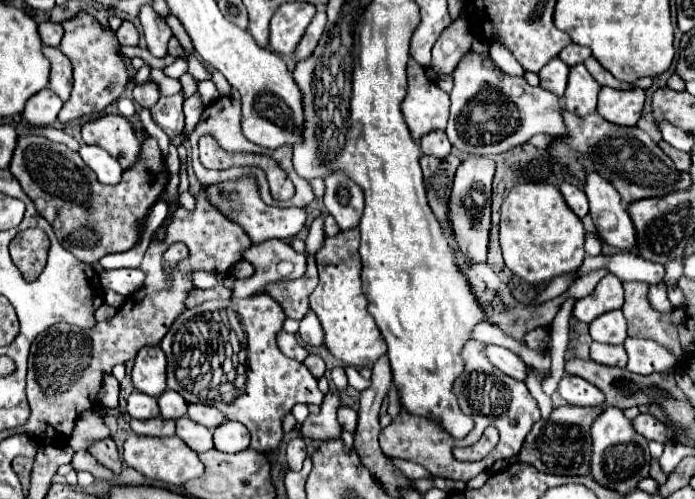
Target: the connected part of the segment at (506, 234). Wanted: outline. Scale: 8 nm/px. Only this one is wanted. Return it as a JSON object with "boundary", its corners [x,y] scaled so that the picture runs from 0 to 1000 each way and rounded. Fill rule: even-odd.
{"boundary":[[[750,367],[732,383],[721,411],[718,487],[727,531],[761,571],[790,567],[801,551],[824,547],[836,535],[842,515],[842,463],[836,439],[847,423],[845,395],[833,375],[819,367],[810,367],[804,379],[790,367]]]}

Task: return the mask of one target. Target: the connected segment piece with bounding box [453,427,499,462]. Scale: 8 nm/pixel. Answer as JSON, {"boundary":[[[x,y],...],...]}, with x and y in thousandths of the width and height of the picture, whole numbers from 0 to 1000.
{"boundary":[[[701,856],[692,880],[678,896],[658,896],[652,900],[653,916],[666,926],[678,926],[699,916],[715,892],[718,866],[712,856]]]}

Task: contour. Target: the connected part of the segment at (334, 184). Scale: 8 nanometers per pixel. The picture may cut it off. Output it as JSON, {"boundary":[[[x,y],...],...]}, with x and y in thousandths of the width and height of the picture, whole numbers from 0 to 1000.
{"boundary":[[[496,351],[468,355],[468,415],[482,435],[491,463],[517,455],[522,431],[522,383]]]}

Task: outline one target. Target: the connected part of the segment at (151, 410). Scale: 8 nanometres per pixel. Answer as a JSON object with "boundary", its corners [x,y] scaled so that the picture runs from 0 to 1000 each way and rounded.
{"boundary":[[[191,784],[183,800],[186,808],[186,832],[191,840],[220,840],[220,836],[229,836],[229,816],[226,816],[226,800],[223,796],[214,796],[209,788],[200,788],[200,784]]]}

